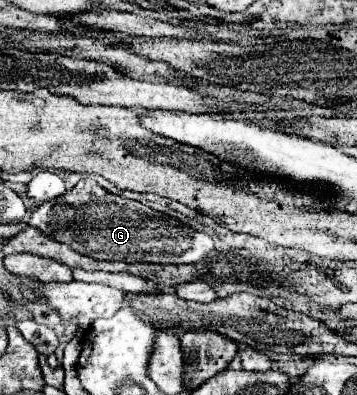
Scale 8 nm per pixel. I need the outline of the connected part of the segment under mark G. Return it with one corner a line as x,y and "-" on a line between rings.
41,170
29,182
27,196
41,204
31,214
29,226
95,260
119,260
127,264
193,264
203,260
213,250
213,238
209,234
197,232
141,202
109,194
89,178
65,192
65,184
55,172

